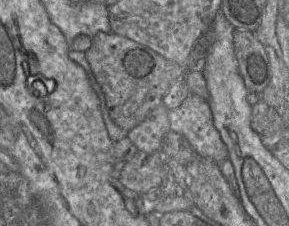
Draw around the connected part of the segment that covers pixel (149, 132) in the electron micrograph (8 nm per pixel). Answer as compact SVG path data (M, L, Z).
M163 104L155 107L136 127L128 131L128 138L142 152L161 151L162 140L171 130L168 111Z

